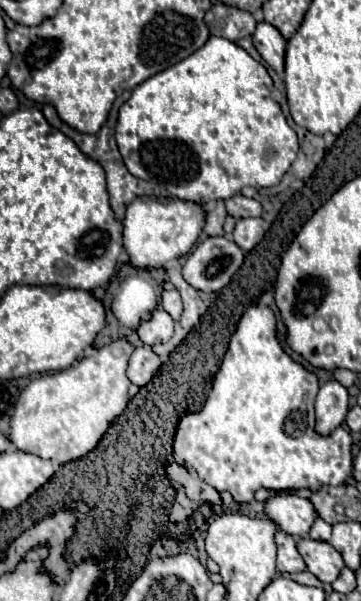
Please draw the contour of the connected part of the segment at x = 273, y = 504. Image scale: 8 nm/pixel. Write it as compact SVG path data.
M277 494L265 502L265 514L271 518L283 532L301 538L309 534L311 524L317 518L313 504L305 498L293 494Z

